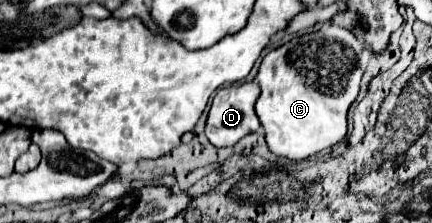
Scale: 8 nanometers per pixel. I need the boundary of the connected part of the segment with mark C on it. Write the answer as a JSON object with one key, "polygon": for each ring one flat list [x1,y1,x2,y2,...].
{"polygon":[[325,24,319,32,295,36,263,58,257,72,261,96,255,110,273,154,303,160,345,138,347,110,359,94,359,80,365,70,361,54,363,44,355,34]]}

